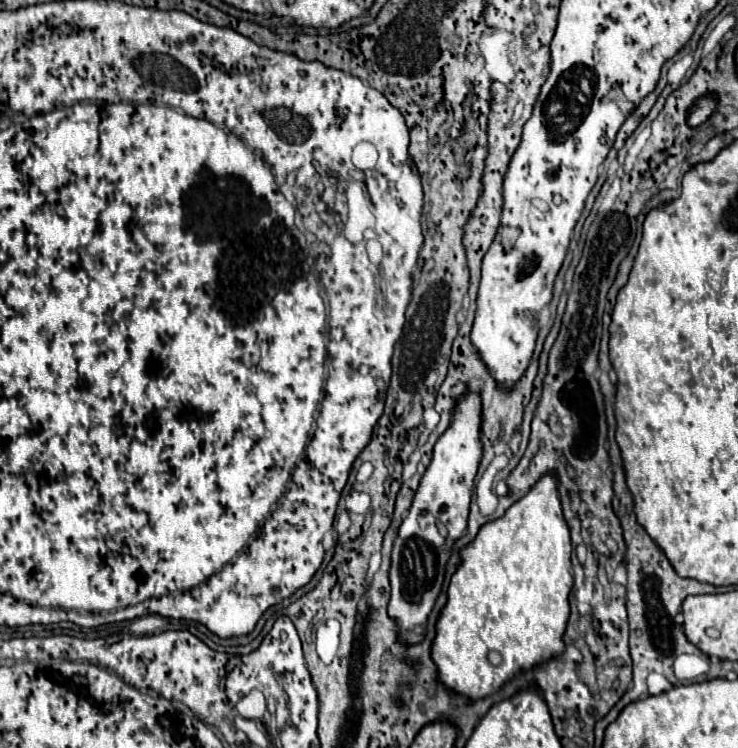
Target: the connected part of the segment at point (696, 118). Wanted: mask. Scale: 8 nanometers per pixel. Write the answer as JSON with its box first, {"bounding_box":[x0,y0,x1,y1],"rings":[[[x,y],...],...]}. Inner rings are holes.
{"bounding_box":[686,93,718,127],"rings":[[[706,93],[706,95],[700,95],[698,99],[692,101],[692,105],[688,107],[688,117],[686,117],[686,123],[688,127],[700,127],[704,125],[712,113],[718,109],[718,95],[716,93]]]}

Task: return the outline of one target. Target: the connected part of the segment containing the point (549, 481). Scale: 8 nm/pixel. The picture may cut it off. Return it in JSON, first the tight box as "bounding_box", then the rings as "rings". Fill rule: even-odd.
{"bounding_box":[432,473,572,699],"rings":[[[546,473],[500,519],[486,523],[478,537],[462,551],[462,565],[450,581],[448,603],[440,613],[436,625],[438,633],[432,645],[432,659],[436,659],[440,681],[448,689],[470,699],[480,699],[494,693],[518,671],[548,661],[552,655],[564,651],[560,635],[564,635],[564,627],[570,615],[570,553],[572,545],[568,525],[562,517],[558,479],[554,473]]]}

